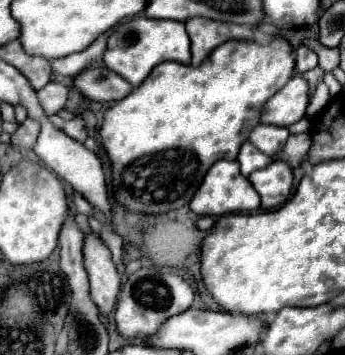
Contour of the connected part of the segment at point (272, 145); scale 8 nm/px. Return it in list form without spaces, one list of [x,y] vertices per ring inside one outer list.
[[[259,124],[257,128],[253,128],[253,132],[249,136],[249,142],[257,150],[265,152],[267,156],[273,156],[273,154],[277,154],[283,148],[287,138],[289,138],[289,130],[287,128],[275,126],[275,124]]]

